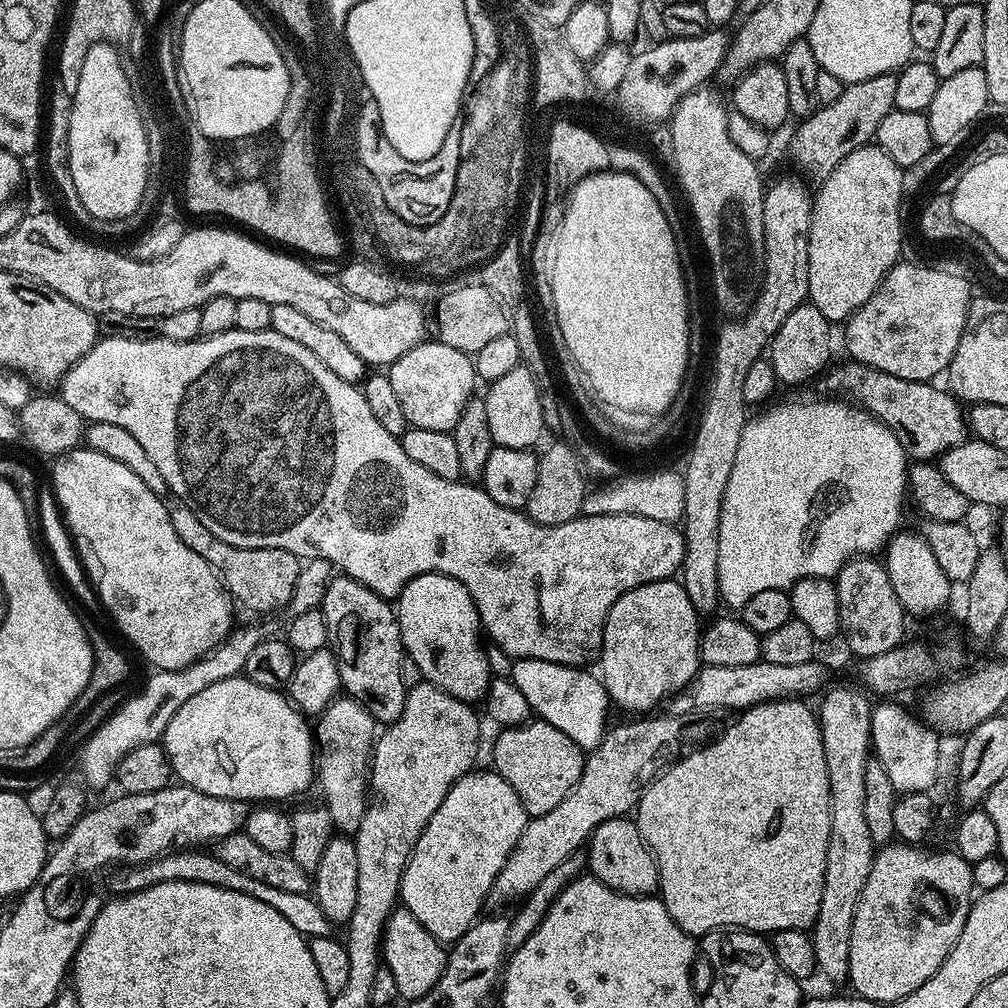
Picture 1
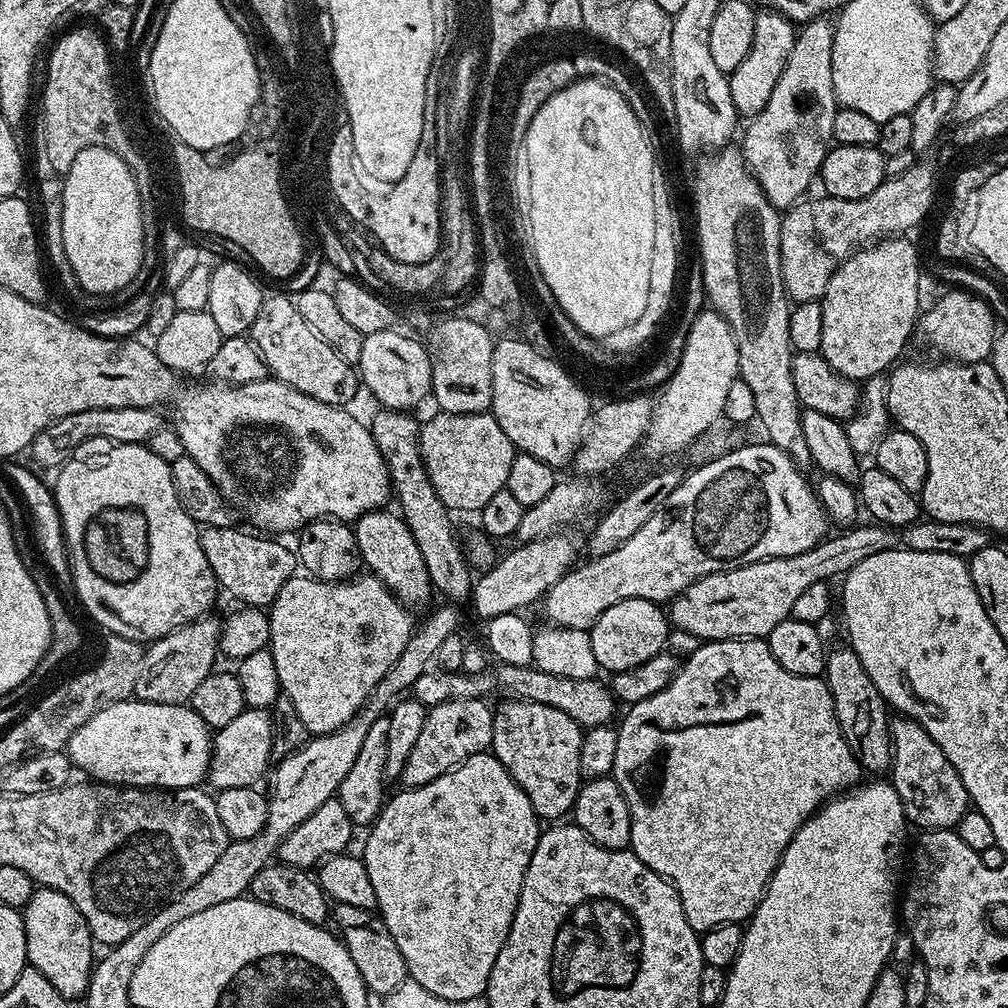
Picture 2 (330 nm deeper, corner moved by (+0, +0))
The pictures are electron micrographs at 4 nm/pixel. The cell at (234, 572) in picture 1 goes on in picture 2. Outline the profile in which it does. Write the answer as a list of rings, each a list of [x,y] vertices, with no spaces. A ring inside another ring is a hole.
[[[236,526],[230,528],[204,528],[200,534],[202,554],[206,554],[206,562],[210,562],[210,570],[214,570],[214,578],[223,591],[225,588],[234,599],[240,600],[236,602],[241,605],[263,609],[276,601],[278,590],[282,590],[282,586],[286,586],[286,582],[290,577],[297,575],[297,553],[291,547],[288,549],[286,545],[279,544],[276,541],[279,539],[269,538],[264,534],[253,534],[251,531],[248,531],[249,533],[239,532],[238,528]]]

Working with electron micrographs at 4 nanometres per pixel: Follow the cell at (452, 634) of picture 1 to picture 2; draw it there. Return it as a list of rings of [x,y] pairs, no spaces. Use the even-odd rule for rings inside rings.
[[[388,511],[367,512],[354,521],[354,531],[363,567],[371,575],[378,577],[400,599],[401,604],[405,606],[424,604],[434,596],[426,562],[422,562],[418,542],[414,542],[414,534],[410,534],[403,516],[395,511],[392,511],[393,513]]]

